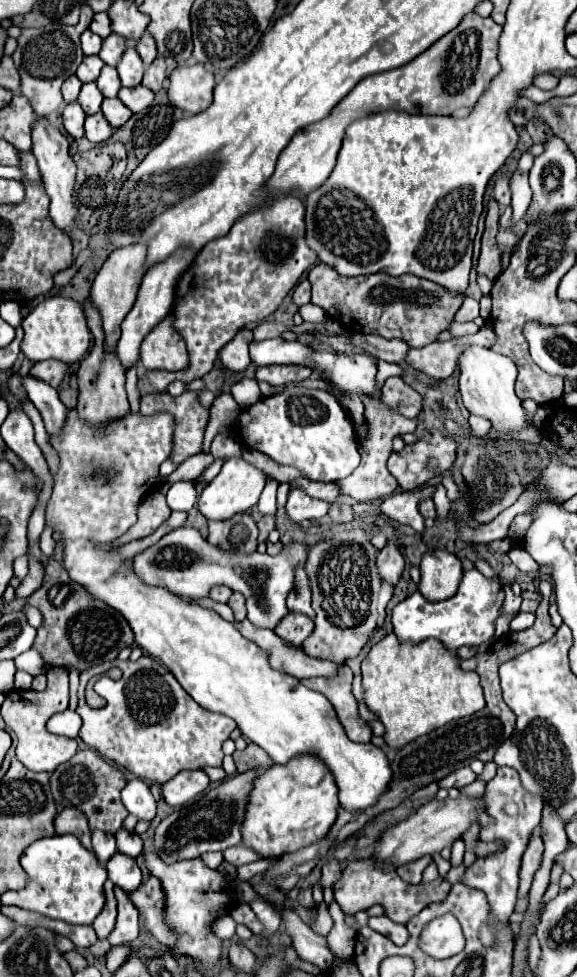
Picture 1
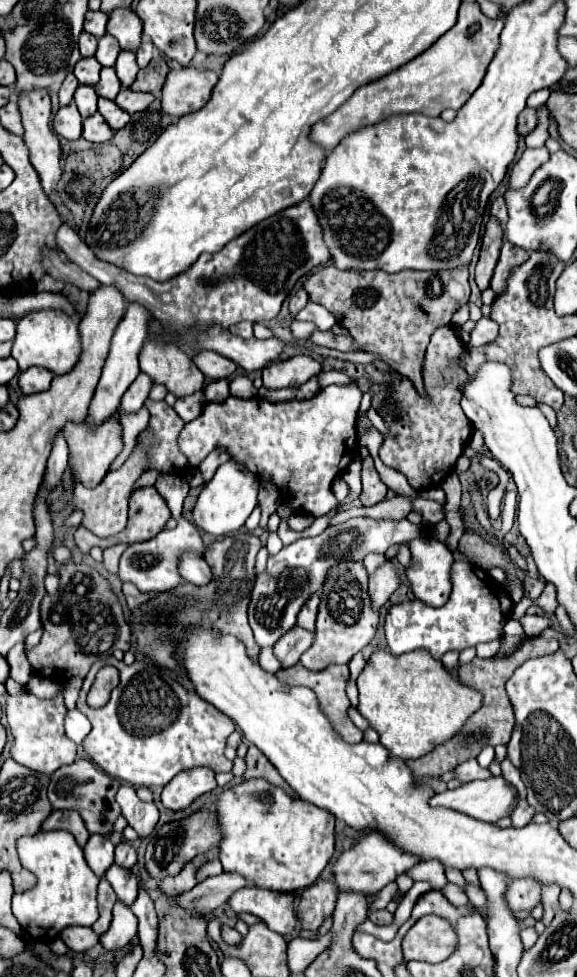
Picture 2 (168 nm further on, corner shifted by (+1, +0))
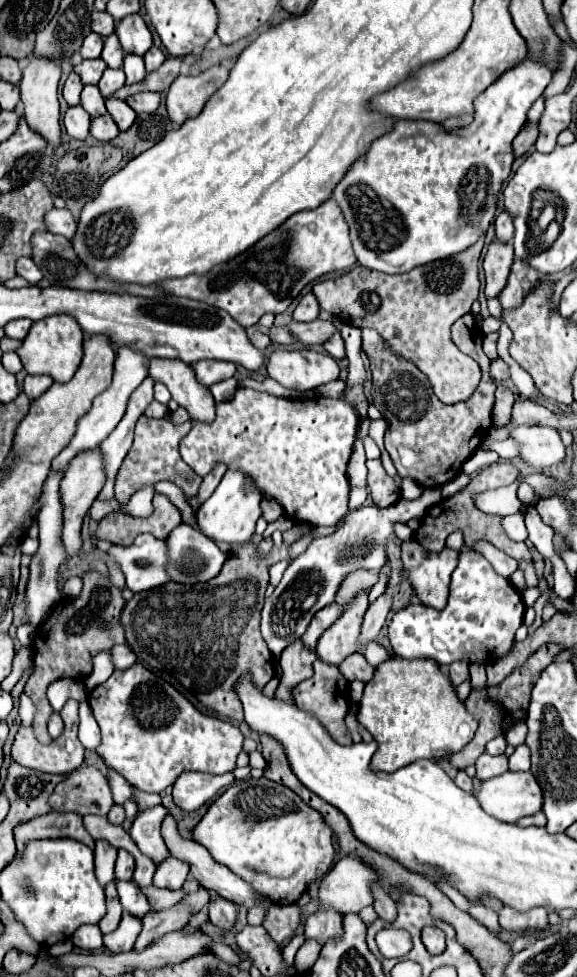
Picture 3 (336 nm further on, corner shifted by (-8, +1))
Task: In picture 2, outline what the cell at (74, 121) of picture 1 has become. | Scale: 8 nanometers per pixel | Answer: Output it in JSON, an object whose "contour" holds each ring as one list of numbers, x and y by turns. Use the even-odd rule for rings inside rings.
{"contour":[[69,104,65,108,59,108,59,112,53,118,53,128,59,136,67,138,67,140,77,140,81,138,81,128,83,128,83,118,77,110,75,104]]}

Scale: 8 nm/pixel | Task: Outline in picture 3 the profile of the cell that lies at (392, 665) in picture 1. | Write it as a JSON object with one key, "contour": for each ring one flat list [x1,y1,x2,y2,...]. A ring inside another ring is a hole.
{"contour":[[392,657,378,665,374,677,364,687,358,721,378,743,370,763,374,771,396,771,418,759,440,761,458,753,476,733,476,719,456,697,448,675,432,659,408,661]]}

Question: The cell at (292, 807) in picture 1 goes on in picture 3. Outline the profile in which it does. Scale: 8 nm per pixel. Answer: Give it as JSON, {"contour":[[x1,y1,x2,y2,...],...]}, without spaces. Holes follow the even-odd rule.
{"contour":[[266,777,260,779,242,779,234,781,206,811,200,823,192,831,194,841,204,845,214,861,228,867,234,875,244,879,258,895,276,903,276,905,292,905,302,893,316,883,330,867,334,859,332,831,326,827,320,813,308,807,294,791,288,787,274,783]]}

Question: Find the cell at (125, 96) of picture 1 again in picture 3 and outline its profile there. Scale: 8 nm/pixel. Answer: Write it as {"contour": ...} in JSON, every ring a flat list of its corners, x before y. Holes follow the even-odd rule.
{"contour":[[138,93,136,97,128,97,126,103,136,111,136,113,154,113,160,105,162,97,160,93]]}

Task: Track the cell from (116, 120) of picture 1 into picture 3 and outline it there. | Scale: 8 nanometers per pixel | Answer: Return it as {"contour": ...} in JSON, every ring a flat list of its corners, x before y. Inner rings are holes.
{"contour":[[106,99,106,109,112,115,112,119,116,121,120,131,126,131,126,129,132,127,132,123,136,119,136,113,126,105,126,101,122,101,122,99]]}

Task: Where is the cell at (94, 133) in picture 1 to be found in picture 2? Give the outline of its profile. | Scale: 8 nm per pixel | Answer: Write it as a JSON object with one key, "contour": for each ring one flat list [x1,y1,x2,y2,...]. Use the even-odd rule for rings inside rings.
{"contour":[[93,114,91,118,83,120,83,138,93,142,93,144,103,144,103,142,109,142,113,136,113,130,107,126,107,122,99,116,99,114]]}

